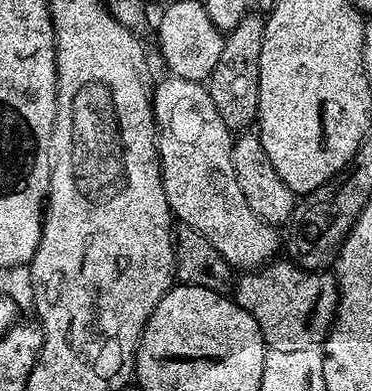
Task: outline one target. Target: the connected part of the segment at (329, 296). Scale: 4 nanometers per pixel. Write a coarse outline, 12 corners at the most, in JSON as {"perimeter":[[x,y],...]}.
{"perimeter":[[287,258],[248,270],[234,299],[265,349],[323,345],[340,291]]}

